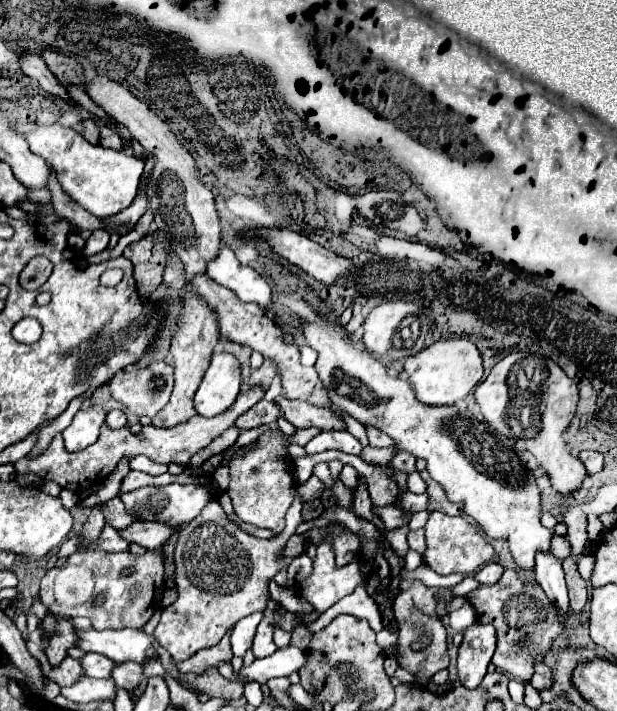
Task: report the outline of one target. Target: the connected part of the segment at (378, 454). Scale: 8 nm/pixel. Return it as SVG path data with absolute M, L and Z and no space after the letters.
M370 445L364 447L362 451L362 459L367 463L380 463L380 465L388 465L392 459L392 451L388 449L372 449Z

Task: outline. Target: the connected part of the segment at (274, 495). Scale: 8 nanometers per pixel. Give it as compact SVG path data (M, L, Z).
M272 425L270 431L258 437L258 449L250 451L240 459L232 459L230 463L230 487L228 495L232 497L232 505L236 515L262 529L270 529L274 533L284 531L284 515L296 495L298 483L290 473L290 457L286 453L286 445L282 443L282 431Z

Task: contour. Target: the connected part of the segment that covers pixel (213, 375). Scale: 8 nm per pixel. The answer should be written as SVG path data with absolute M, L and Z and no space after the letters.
M212 353L210 367L206 369L202 383L196 391L194 405L204 417L214 417L226 411L240 393L240 365L232 353Z

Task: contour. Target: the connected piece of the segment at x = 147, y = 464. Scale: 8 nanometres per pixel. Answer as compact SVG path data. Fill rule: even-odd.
M142 455L140 457L132 457L130 469L138 469L138 471L143 471L151 476L162 475L168 471L166 465L158 465L158 463L154 463L154 461L150 461L148 457L142 457Z

